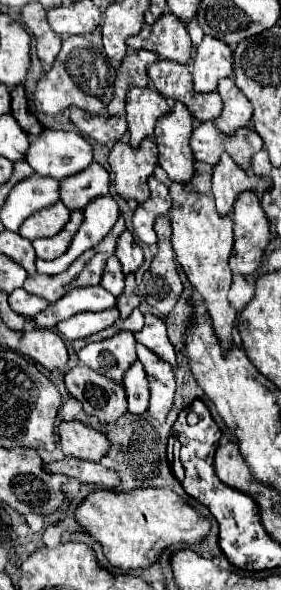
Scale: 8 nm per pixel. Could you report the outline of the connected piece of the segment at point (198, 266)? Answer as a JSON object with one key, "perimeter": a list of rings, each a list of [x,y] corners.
{"perimeter":[[[189,193],[187,201],[181,207],[173,207],[169,215],[173,225],[171,241],[177,261],[183,267],[189,283],[201,293],[213,329],[221,339],[221,347],[229,351],[233,347],[233,325],[237,321],[237,309],[227,301],[227,291],[231,285],[231,271],[227,261],[233,249],[233,221],[231,217],[221,217],[213,199],[199,193]]]}

